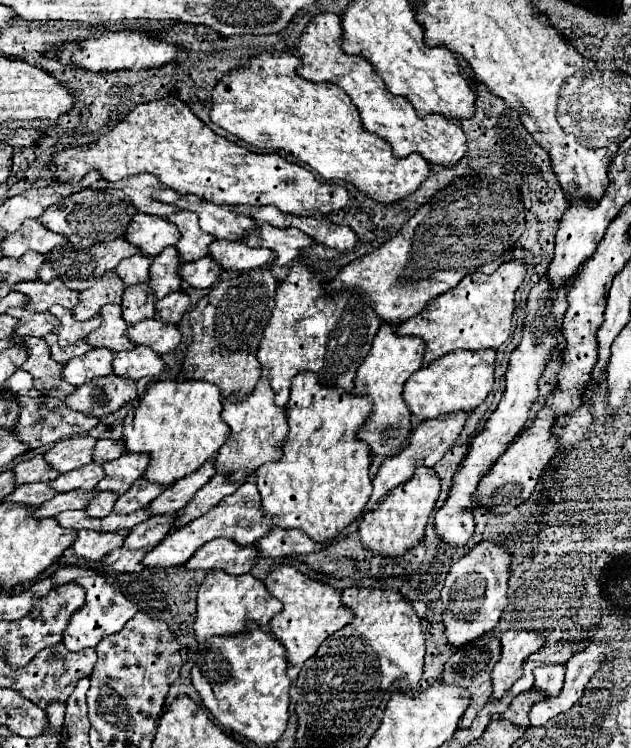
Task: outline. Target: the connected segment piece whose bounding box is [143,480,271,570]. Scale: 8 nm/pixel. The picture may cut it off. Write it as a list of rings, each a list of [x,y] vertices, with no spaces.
[[[247,480],[243,482],[237,492],[225,496],[225,500],[221,500],[217,506],[213,506],[205,516],[197,518],[197,520],[191,520],[187,526],[171,532],[169,536],[165,536],[163,542],[159,542],[153,550],[149,550],[143,558],[143,566],[149,566],[149,568],[159,568],[159,570],[165,570],[165,568],[173,568],[173,566],[181,566],[185,564],[205,542],[213,540],[213,538],[227,538],[227,540],[235,540],[237,544],[243,544],[243,546],[249,546],[253,544],[255,540],[259,540],[261,536],[265,536],[269,530],[271,530],[271,518],[265,516],[261,510],[261,500],[259,500],[259,492],[257,492],[257,486]]]

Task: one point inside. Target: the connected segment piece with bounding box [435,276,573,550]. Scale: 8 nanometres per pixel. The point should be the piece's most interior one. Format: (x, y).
(546, 305)

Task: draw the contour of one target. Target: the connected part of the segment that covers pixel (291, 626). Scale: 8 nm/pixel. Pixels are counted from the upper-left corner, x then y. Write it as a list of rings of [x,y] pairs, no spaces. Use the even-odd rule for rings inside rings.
[[[293,566],[273,570],[265,578],[265,586],[269,594],[283,604],[283,610],[271,618],[269,628],[271,634],[287,648],[287,664],[291,666],[301,666],[317,652],[325,638],[329,638],[333,632],[341,630],[353,620],[353,614],[341,604],[341,594],[337,590],[317,580],[311,580]]]

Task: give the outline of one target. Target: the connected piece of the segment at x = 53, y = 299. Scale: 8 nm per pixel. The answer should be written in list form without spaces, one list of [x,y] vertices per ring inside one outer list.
[[[61,280],[21,282],[21,284],[15,284],[13,290],[21,292],[29,298],[29,304],[25,308],[33,310],[33,312],[47,312],[53,304],[61,304],[67,310],[73,310],[79,304],[79,294],[65,288],[65,284],[61,284]]]

